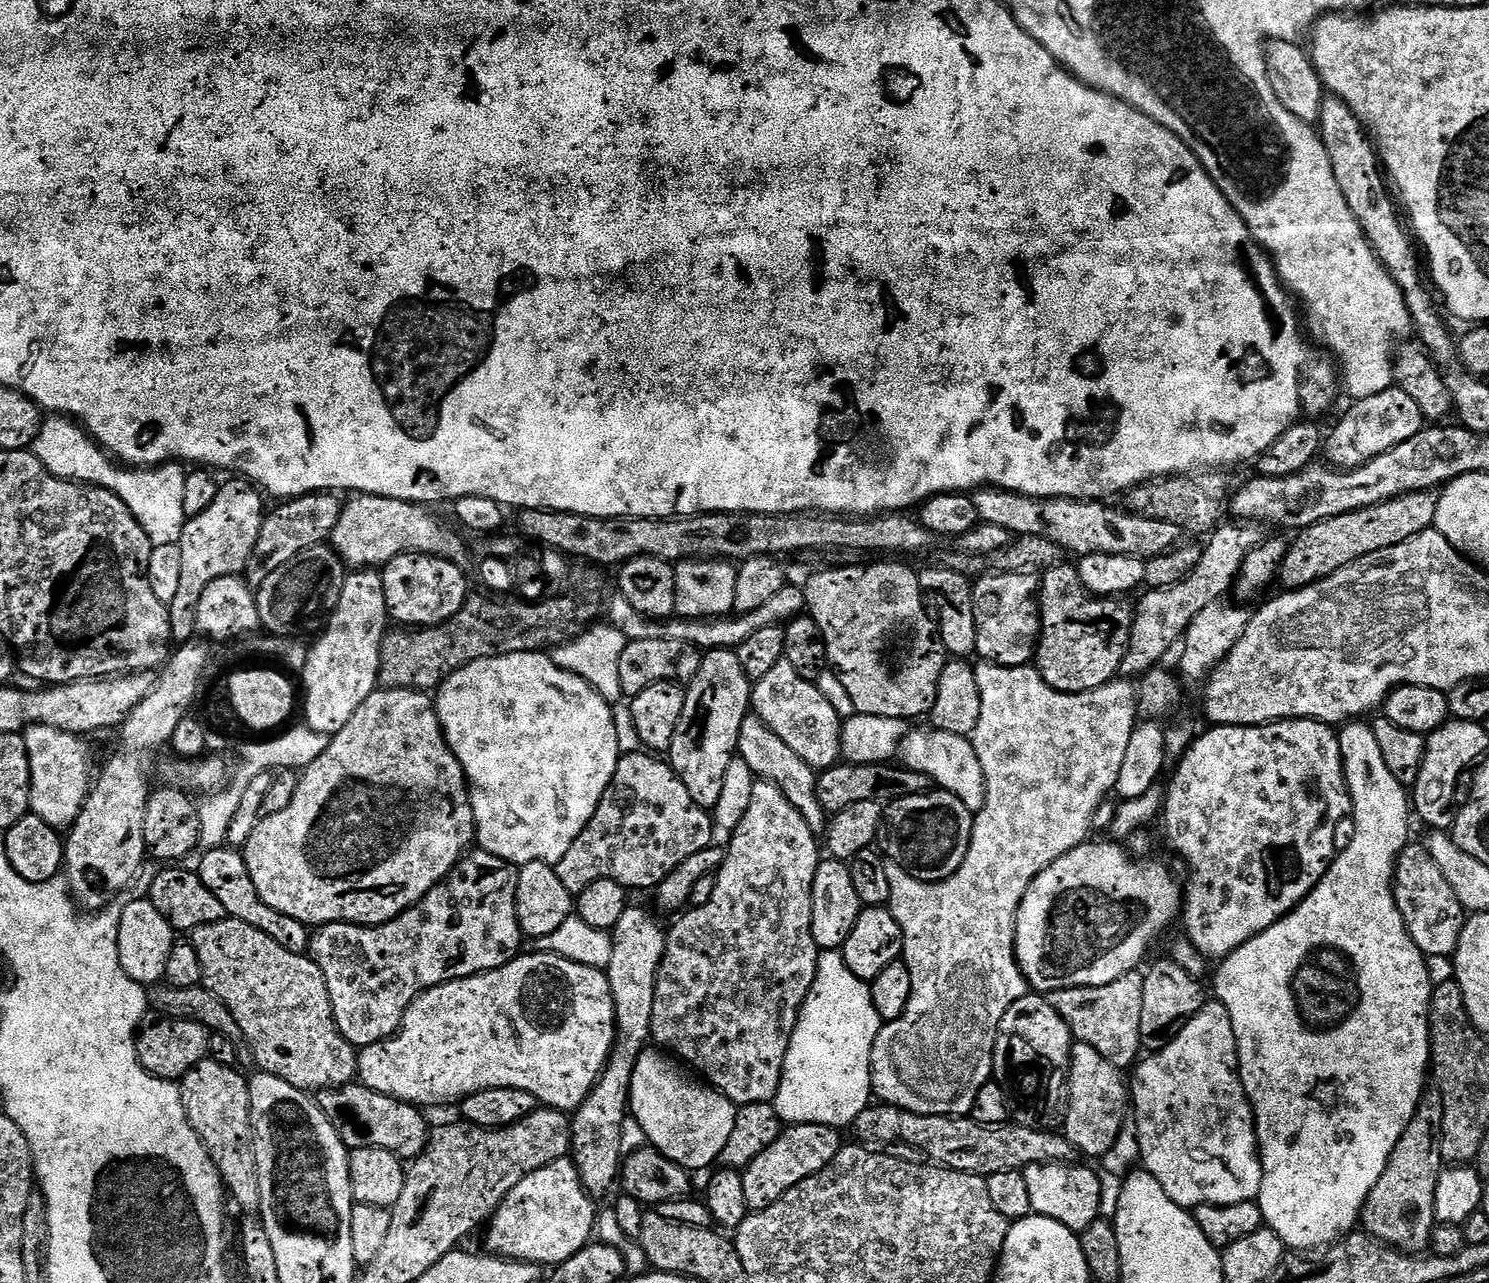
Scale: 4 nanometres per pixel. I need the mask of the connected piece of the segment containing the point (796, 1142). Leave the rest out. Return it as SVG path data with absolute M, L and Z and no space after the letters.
M793 1124L781 1131L780 1137L774 1142L774 1146L766 1146L754 1162L743 1169L744 1181L742 1187L746 1194L746 1202L752 1212L761 1212L769 1208L782 1194L789 1192L798 1182L818 1174L830 1161L836 1157L842 1147L841 1133L830 1126L821 1124Z

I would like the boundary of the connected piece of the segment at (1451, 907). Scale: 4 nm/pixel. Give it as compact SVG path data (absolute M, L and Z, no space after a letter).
M1409 842L1400 851L1400 856L1396 859L1394 891L1396 905L1406 922L1406 930L1410 938L1414 938L1418 950L1425 957L1455 957L1458 938L1462 938L1466 913L1458 902L1458 894L1454 894L1442 870L1438 870L1438 862L1430 858L1423 843Z

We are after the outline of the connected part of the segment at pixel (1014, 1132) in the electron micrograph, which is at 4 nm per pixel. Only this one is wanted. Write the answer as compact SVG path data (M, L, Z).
M880 1102L858 1114L854 1131L861 1145L909 1144L925 1152L928 1155L925 1157L937 1165L985 1178L1003 1172L1019 1172L1032 1164L1063 1164L1073 1159L1073 1144L1059 1131L1031 1127L1015 1122L979 1124L977 1120L962 1116L923 1116Z

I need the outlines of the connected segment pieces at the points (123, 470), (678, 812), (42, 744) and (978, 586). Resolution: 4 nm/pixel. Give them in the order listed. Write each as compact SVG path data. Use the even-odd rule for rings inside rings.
M59 414L41 423L30 450L50 474L63 480L74 480L77 484L93 484L122 498L130 514L134 514L142 530L146 530L146 538L150 538L153 548L180 543L186 519L182 510L186 472L180 469L183 467L179 463L158 464L154 468L125 466L101 448L75 420Z
M644 750L629 752L621 755L614 778L610 786L606 786L606 794L602 794L598 810L594 810L594 818L590 818L586 830L574 838L574 846L566 850L565 856L554 867L558 878L562 878L562 886L566 886L566 890L573 894L579 894L586 890L586 886L590 886L590 882L599 880L613 880L625 890L655 890L666 874L674 874L674 870L678 870L678 866L682 866L690 854L713 847L712 832L714 820L709 809L698 806L698 802L690 798L690 790L686 790L671 763Z
M33 724L24 729L23 738L30 766L31 815L42 818L50 827L67 830L78 818L94 783L94 768L81 737L54 726Z
M992 570L973 583L972 593L974 594L974 626L978 626L976 656L981 661L997 664L1003 668L1022 668L1031 665L1036 655L1036 643L1040 641L1040 576L1030 572L997 572Z

